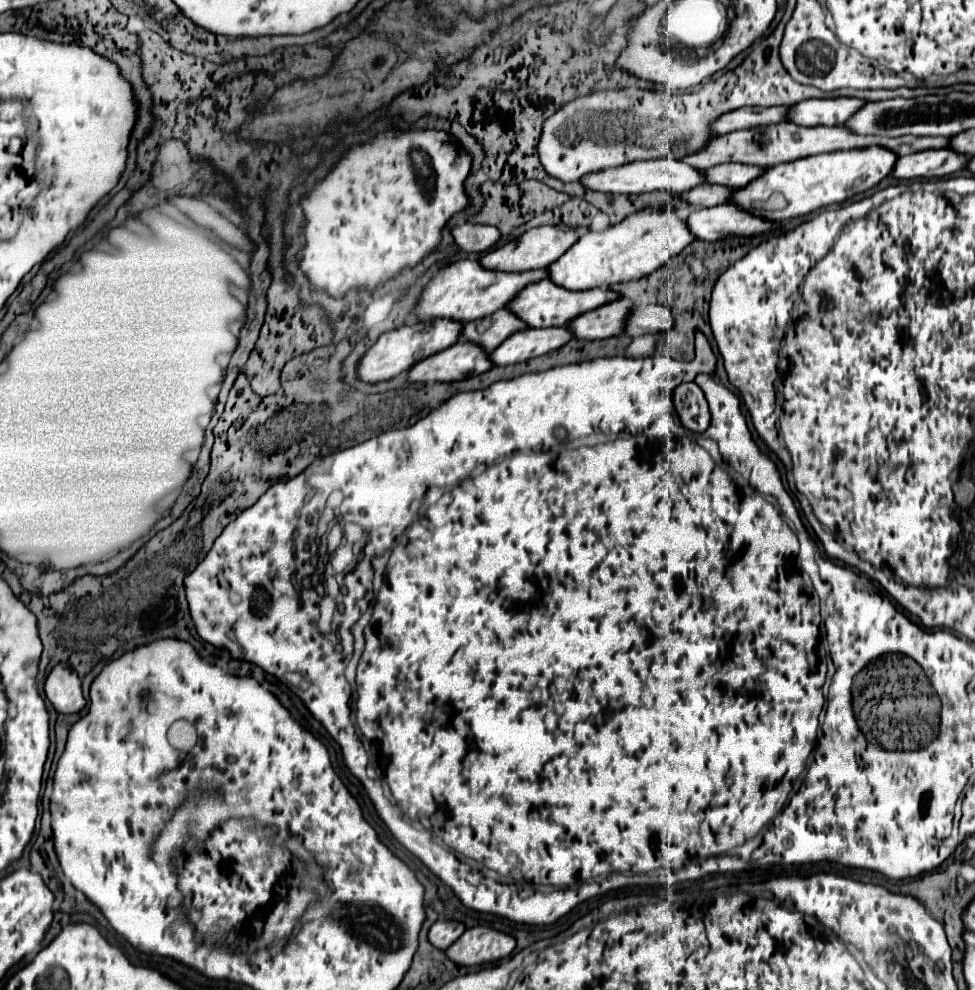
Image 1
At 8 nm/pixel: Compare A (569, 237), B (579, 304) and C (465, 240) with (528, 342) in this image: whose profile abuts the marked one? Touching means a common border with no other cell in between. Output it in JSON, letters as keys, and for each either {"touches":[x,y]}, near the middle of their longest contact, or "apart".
{"A":"apart","B":{"touches":[547,326]},"C":"apart"}

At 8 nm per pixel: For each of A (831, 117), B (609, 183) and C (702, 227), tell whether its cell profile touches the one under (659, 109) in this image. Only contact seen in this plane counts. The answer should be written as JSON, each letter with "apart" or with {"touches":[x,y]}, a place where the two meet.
{"A":{"touches":[825,97]},"B":{"touches":[630,163]},"C":"apart"}

